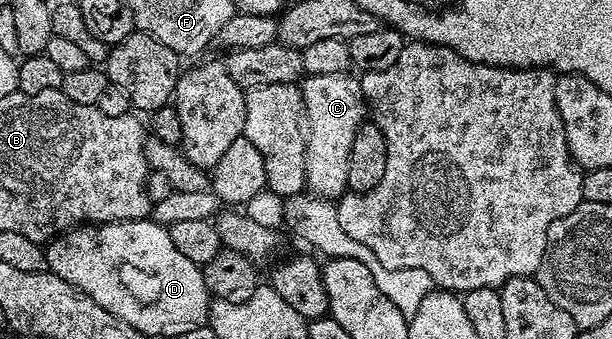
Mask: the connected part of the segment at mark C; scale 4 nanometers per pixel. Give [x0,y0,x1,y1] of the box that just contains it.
[300,73,368,198]

